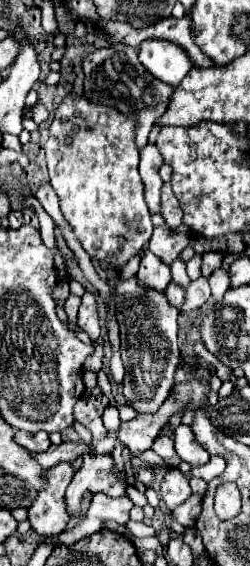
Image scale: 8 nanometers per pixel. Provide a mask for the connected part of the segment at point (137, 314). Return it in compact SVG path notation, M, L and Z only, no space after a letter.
M136 276L128 278L128 280L116 280L116 288L114 288L114 316L120 324L120 338L122 338L122 362L126 368L124 374L124 396L130 402L130 406L138 412L156 412L162 402L168 398L172 386L174 386L174 372L182 360L180 350L178 350L178 342L176 342L176 334L178 334L178 310L168 302L164 292L152 290L152 288L144 288Z

